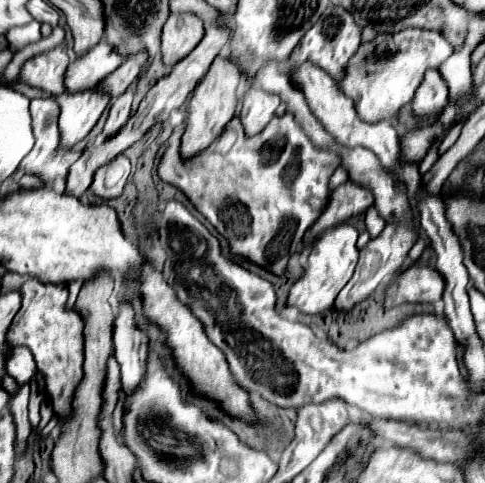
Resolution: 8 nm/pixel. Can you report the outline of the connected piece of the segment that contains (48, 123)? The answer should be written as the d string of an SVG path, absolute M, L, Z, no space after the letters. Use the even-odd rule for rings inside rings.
M37 98L30 101L30 114L33 116L33 134L35 146L21 160L17 174L33 174L43 184L53 182L55 178L67 178L69 166L61 166L61 158L67 154L67 148L61 148L57 114L59 106L53 98Z

